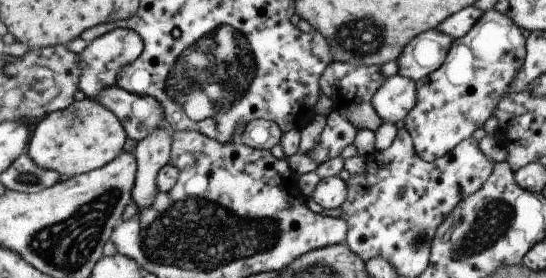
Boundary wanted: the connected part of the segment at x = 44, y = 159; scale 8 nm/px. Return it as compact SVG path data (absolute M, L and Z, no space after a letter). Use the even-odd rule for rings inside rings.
M85 98L39 120L31 132L25 153L39 168L74 177L110 163L122 151L125 138L117 117L97 101Z

